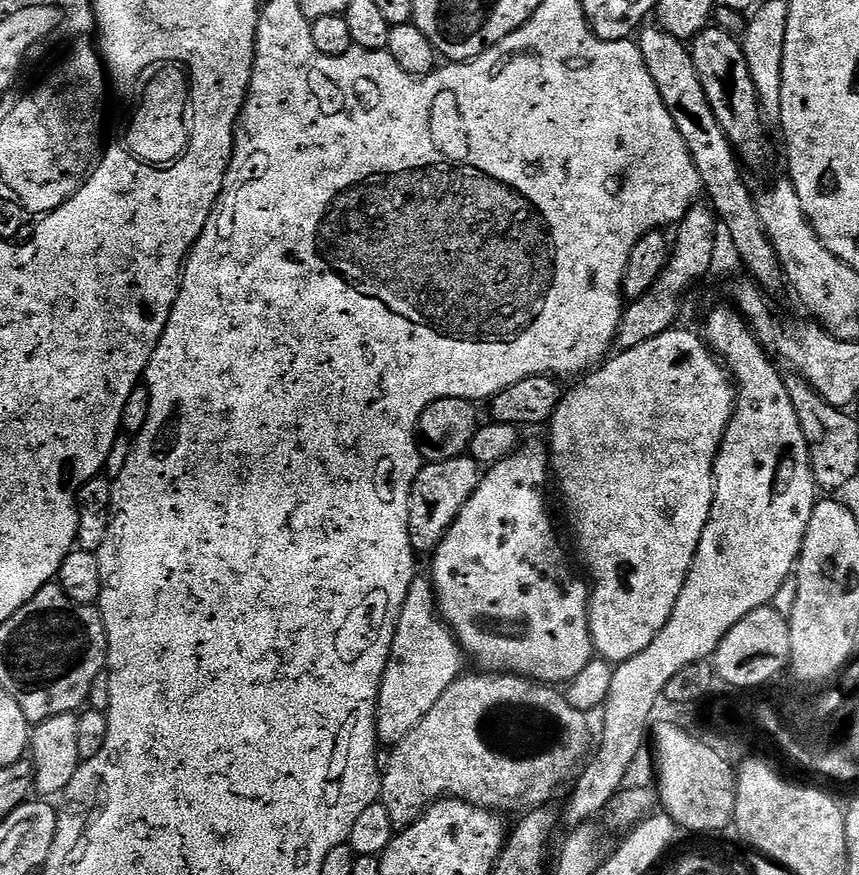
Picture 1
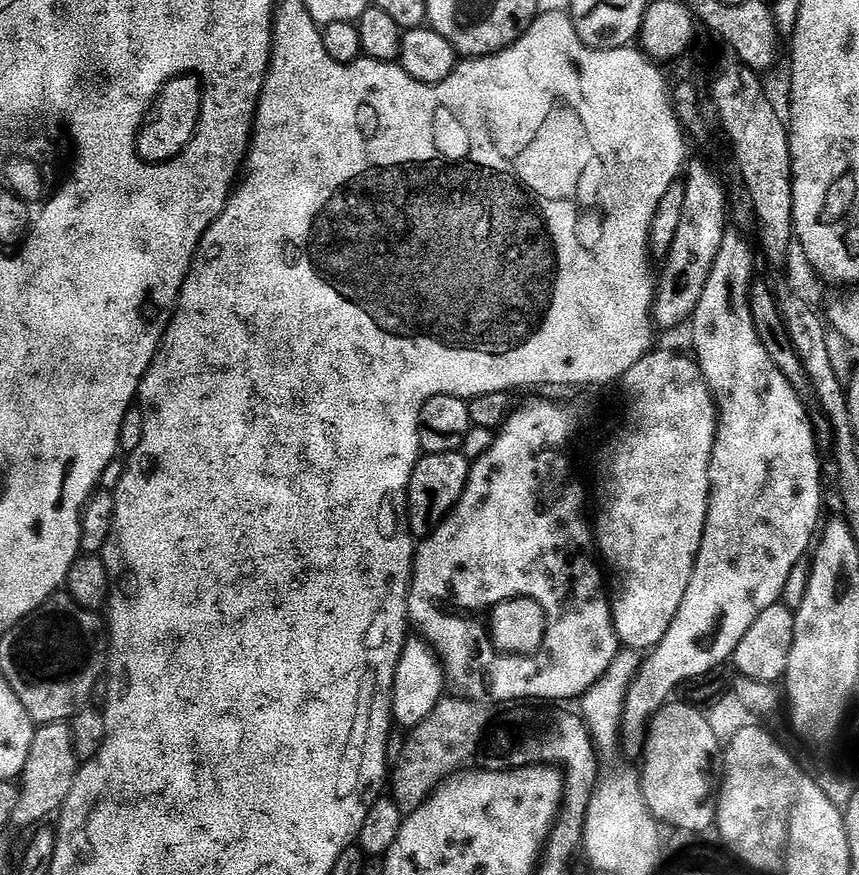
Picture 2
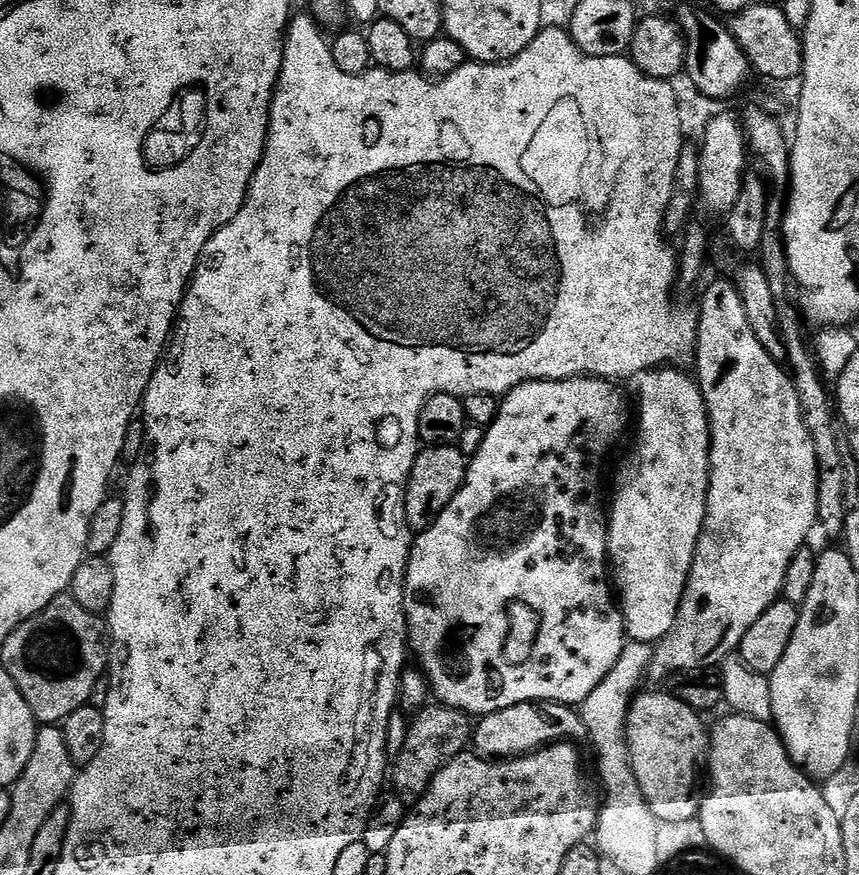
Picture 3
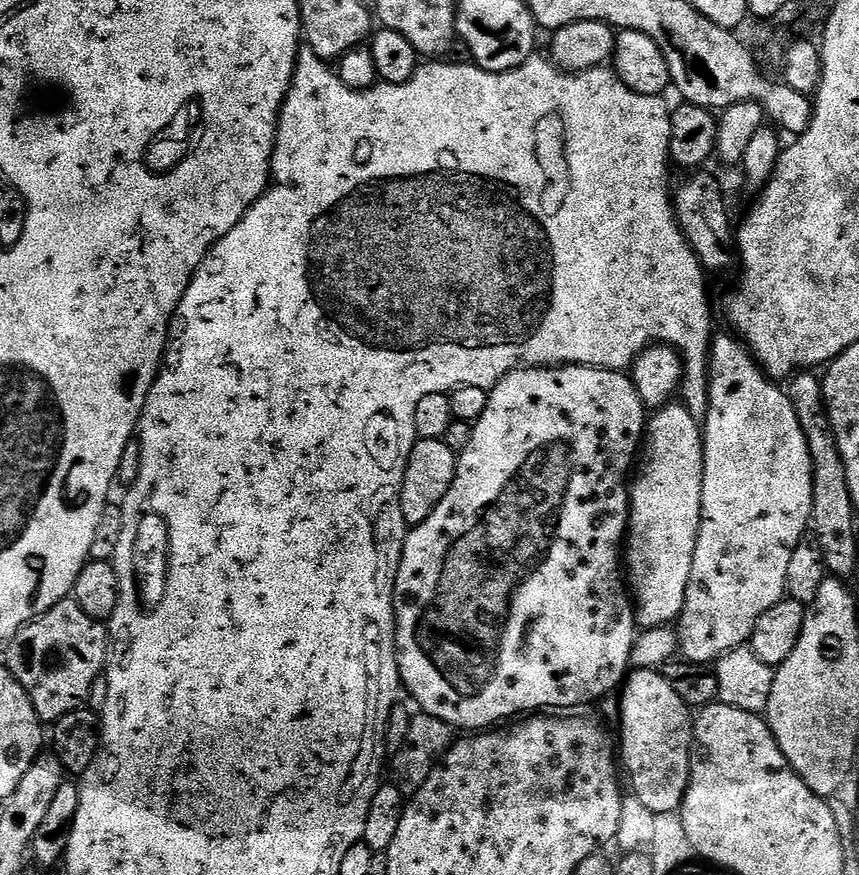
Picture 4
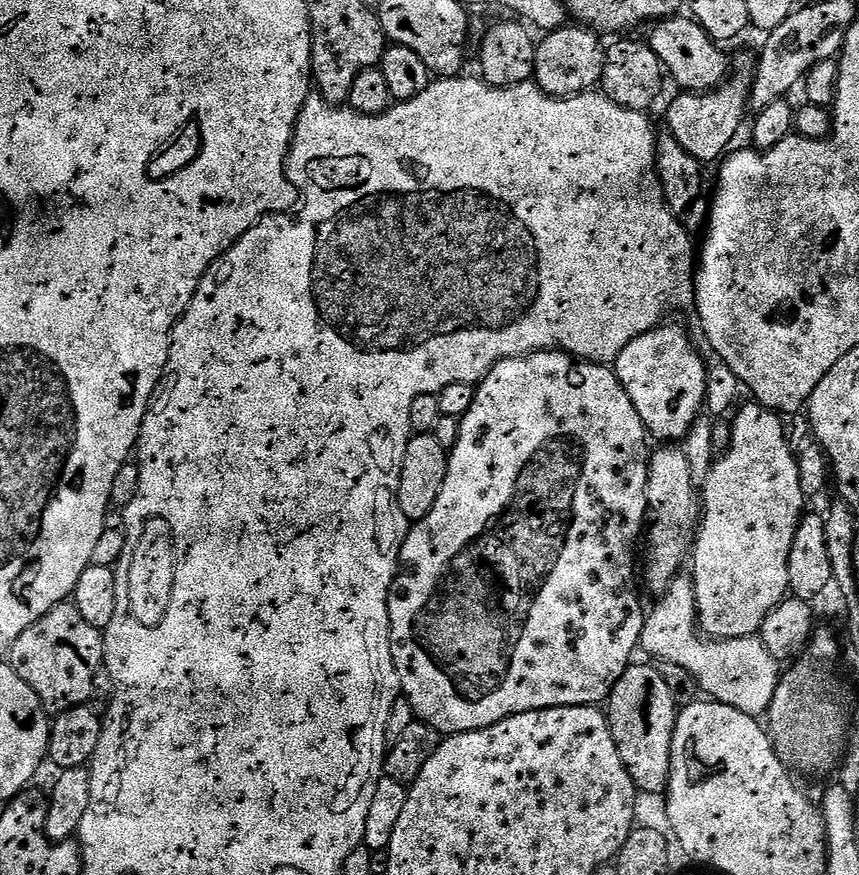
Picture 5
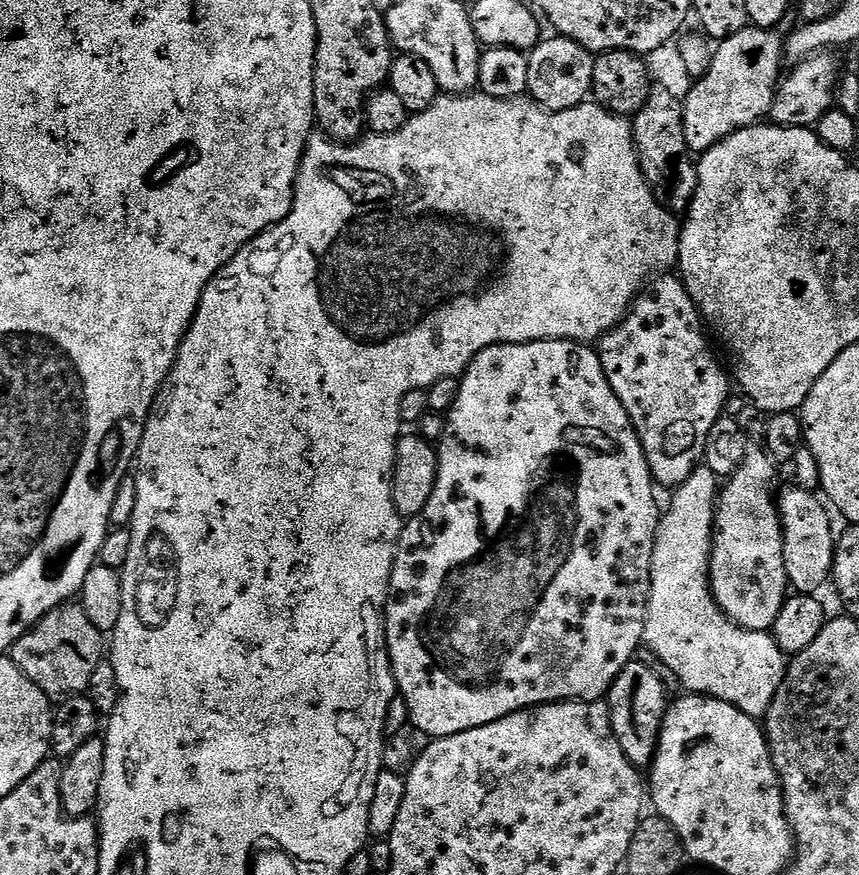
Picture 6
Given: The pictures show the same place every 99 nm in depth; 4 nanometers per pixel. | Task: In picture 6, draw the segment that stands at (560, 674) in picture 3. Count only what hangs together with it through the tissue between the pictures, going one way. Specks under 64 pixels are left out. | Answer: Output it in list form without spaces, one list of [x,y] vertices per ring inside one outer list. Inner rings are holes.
[[[539,340],[529,344],[495,344],[479,352],[460,380],[457,400],[451,411],[447,413],[446,434],[442,434],[436,457],[438,458],[438,478],[434,482],[434,494],[430,494],[430,502],[426,502],[422,514],[411,517],[401,527],[400,541],[396,547],[396,557],[388,587],[388,600],[384,604],[383,614],[384,643],[388,650],[388,662],[392,665],[392,677],[396,679],[399,699],[401,701],[404,699],[404,704],[408,707],[408,716],[412,719],[409,720],[411,727],[422,730],[429,738],[439,738],[481,728],[490,722],[498,722],[498,718],[506,718],[524,708],[536,708],[540,704],[559,704],[570,700],[585,702],[604,700],[618,678],[618,674],[622,674],[627,664],[633,663],[634,657],[641,651],[644,644],[644,620],[648,616],[648,595],[652,585],[652,551],[656,541],[656,531],[660,525],[662,508],[656,505],[655,490],[657,489],[654,487],[650,466],[646,462],[646,454],[642,450],[642,442],[622,402],[618,402],[618,394],[614,394],[602,370],[599,351],[587,344],[577,344],[575,340]]]

